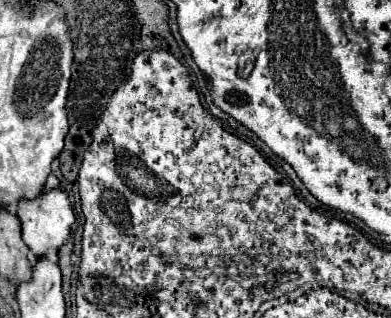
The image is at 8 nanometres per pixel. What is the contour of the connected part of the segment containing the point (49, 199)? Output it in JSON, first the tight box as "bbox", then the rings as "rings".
{"bbox":[16,186,74,260],"rings":[[[62,186],[56,188],[46,188],[32,200],[22,198],[18,202],[18,210],[16,210],[20,222],[22,222],[22,240],[28,244],[30,252],[34,256],[48,256],[52,260],[56,260],[56,252],[58,248],[70,238],[70,226],[74,224],[74,212],[68,200],[68,194]]]}

